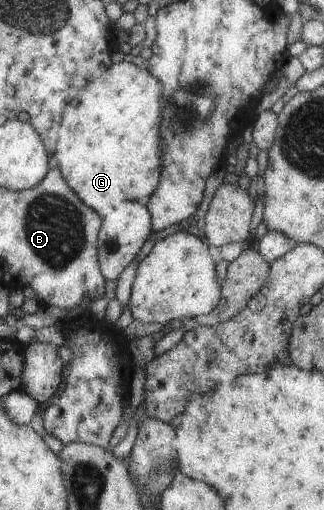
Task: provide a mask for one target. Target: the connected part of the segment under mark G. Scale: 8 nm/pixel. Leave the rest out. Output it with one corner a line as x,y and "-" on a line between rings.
123,60
90,81
64,109
55,150
57,167
77,197
101,217
121,202
151,196
157,187
162,158
159,135
161,90
161,83
145,67
139,69

